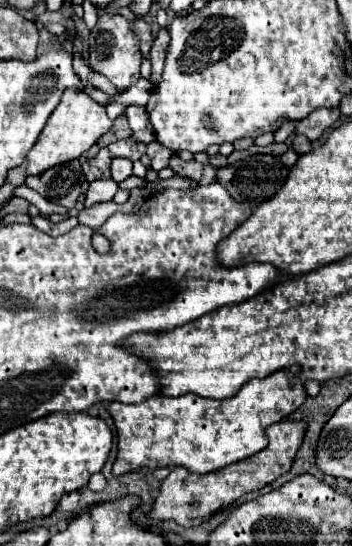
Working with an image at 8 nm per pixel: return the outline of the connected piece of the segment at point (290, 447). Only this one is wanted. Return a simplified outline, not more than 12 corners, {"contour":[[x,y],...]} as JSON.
{"contour":[[303,421],[265,429],[269,445],[213,473],[175,467],[147,513],[197,527],[291,469]]}

